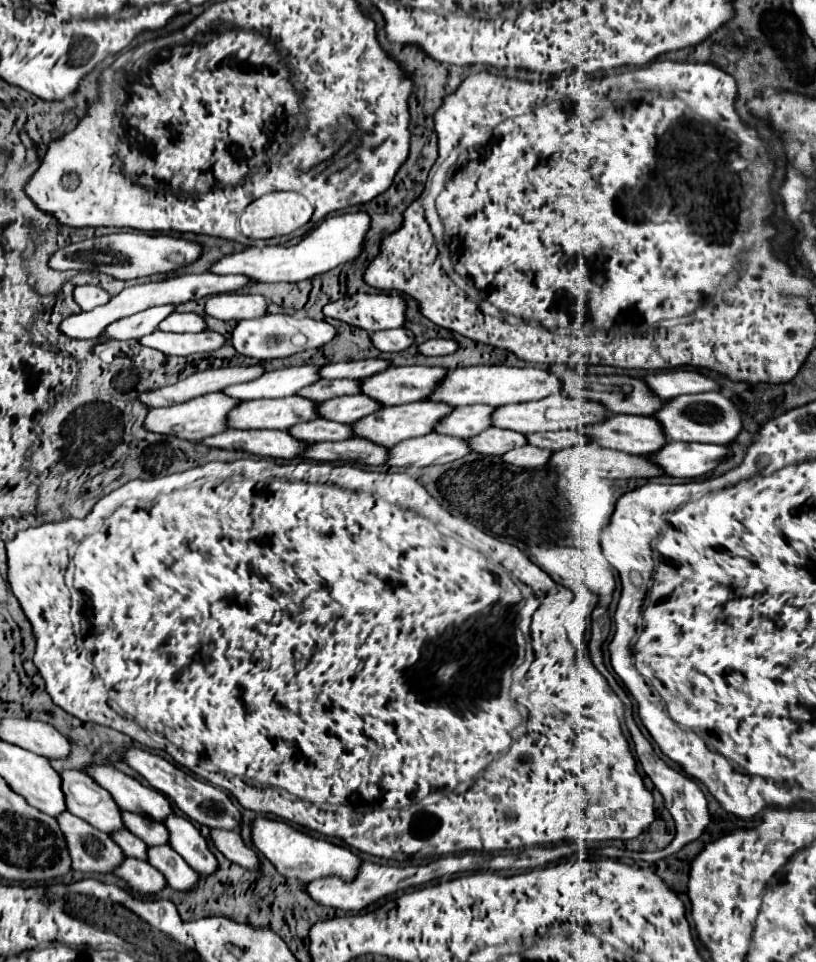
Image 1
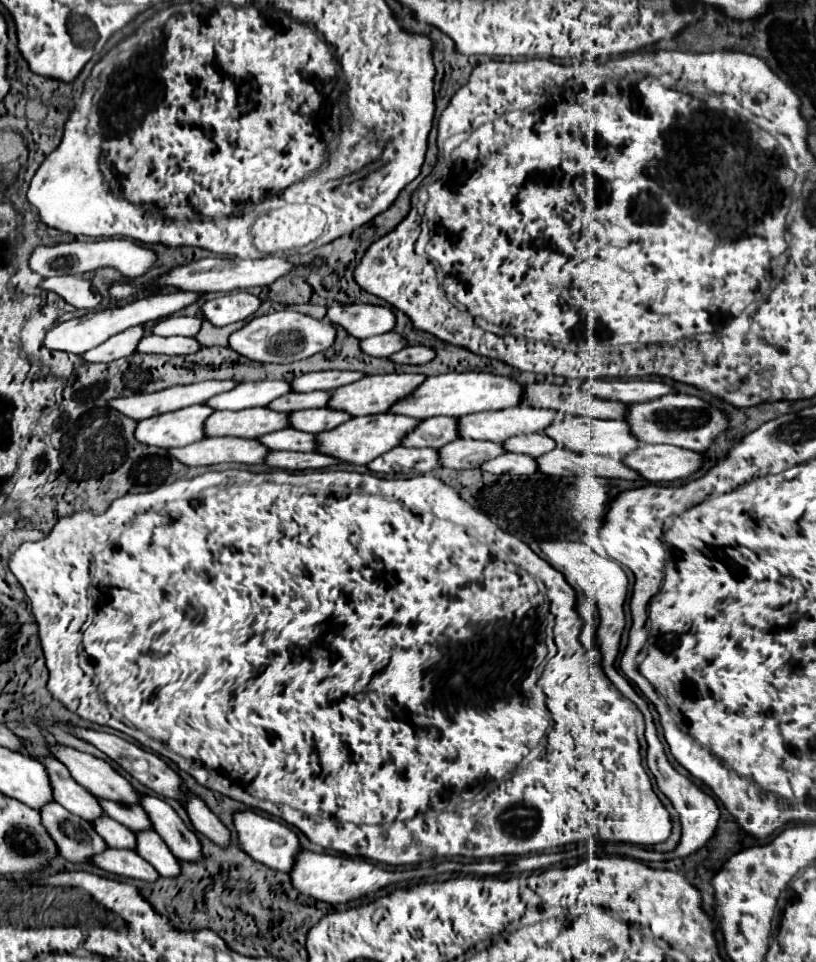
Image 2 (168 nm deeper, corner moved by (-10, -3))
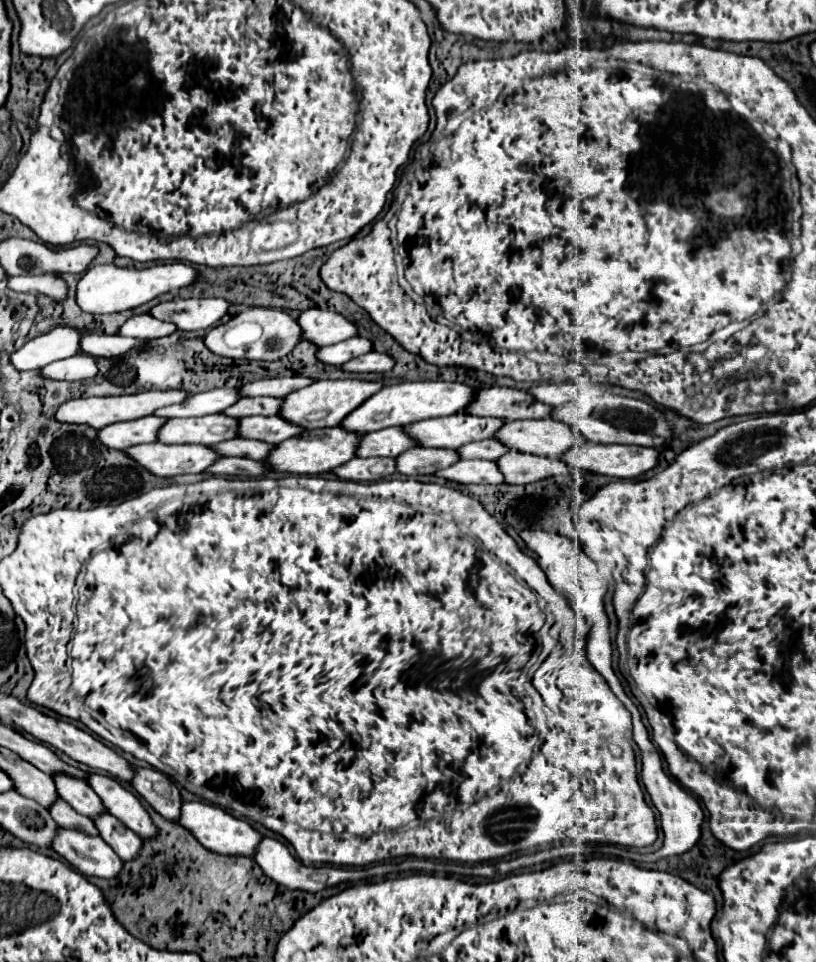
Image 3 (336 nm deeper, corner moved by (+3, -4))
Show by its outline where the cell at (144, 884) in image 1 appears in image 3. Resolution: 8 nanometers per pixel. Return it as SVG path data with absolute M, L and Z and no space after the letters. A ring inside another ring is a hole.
M56 829L56 837L52 839L52 849L60 857L64 857L84 877L114 879L114 877L118 877L118 873L122 869L120 857L116 857L116 853L100 837L90 837L82 831L76 831L76 829Z

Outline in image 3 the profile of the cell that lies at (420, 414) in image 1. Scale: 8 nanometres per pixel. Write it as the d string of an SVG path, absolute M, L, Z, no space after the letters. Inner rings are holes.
M342 427L332 429L318 429L312 433L300 433L296 437L290 437L288 441L282 441L276 445L270 455L264 459L264 463L272 471L280 473L292 473L292 475L320 475L326 471L332 471L334 467L346 463L348 459L356 457L356 445L360 441L358 433L348 433Z

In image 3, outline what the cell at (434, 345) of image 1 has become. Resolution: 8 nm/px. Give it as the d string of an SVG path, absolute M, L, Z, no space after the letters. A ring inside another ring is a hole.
M370 351L362 357L356 357L344 365L340 365L340 369L346 373L384 373L384 371L390 371L392 365L394 365L392 357Z

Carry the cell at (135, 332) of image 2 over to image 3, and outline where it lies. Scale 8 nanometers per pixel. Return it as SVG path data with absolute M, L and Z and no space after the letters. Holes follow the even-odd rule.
M74 355L62 361L54 361L52 365L40 369L42 379L54 381L82 381L94 377L96 373L98 373L96 361L90 355Z

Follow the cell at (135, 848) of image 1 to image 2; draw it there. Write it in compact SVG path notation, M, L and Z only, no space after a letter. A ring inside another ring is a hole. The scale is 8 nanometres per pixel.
M109 816L95 820L93 828L97 830L97 834L101 834L105 838L109 848L123 848L123 846L135 846L137 848L137 836L129 828L125 828L123 824L111 820Z

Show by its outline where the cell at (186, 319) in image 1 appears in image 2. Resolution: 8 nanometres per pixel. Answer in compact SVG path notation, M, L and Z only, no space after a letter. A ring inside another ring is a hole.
M169 316L155 324L153 334L159 336L197 336L201 330L199 318L185 318L185 316Z

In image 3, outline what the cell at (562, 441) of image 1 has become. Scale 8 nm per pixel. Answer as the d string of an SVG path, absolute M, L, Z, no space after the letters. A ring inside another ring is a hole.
M484 439L484 441L474 441L468 445L462 445L456 453L460 459L496 459L500 455L504 455L506 449L504 445L500 445L496 439Z

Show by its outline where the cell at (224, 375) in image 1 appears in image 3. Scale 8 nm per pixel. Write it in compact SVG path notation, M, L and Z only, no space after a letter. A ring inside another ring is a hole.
M172 389L172 391L142 391L142 393L134 393L134 395L120 395L120 397L82 397L82 399L72 399L72 401L62 403L54 417L60 423L88 425L92 429L100 429L100 427L106 427L110 423L130 421L130 419L140 419L146 415L152 415L154 409L180 403L186 397L188 397L188 393L176 391L176 389Z

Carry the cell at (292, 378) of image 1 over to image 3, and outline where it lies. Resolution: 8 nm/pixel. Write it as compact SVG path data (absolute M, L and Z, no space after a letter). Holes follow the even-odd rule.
M212 389L212 391L190 395L188 399L184 399L178 405L168 405L168 407L156 409L152 415L166 417L166 419L172 419L172 417L202 417L202 415L208 415L208 413L222 413L226 407L230 407L238 399L240 397L238 397L236 389Z

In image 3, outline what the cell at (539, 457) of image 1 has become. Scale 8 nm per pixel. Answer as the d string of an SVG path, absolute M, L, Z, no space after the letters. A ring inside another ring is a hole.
M482 459L456 461L452 467L438 471L436 477L444 477L448 481L456 481L456 483L464 483L464 485L468 485L468 483L490 483L490 485L502 483L500 469L496 469L494 461L482 461Z

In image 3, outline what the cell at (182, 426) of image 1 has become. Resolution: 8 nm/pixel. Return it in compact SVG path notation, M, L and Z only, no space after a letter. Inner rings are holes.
M148 415L148 417L136 419L136 421L112 423L108 427L98 429L96 439L108 449L128 449L132 445L152 443L152 441L156 441L156 433L164 421L166 419Z

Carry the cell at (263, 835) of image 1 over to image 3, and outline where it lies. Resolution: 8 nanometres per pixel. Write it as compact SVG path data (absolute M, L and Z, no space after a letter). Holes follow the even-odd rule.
M182 801L178 823L186 831L190 831L196 837L196 841L200 841L202 847L206 847L208 851L214 851L214 853L222 853L222 855L246 855L246 857L252 857L252 853L256 849L256 841L260 841L260 837L262 837L246 821L228 815L224 809L220 809L216 805L200 803L200 801Z

